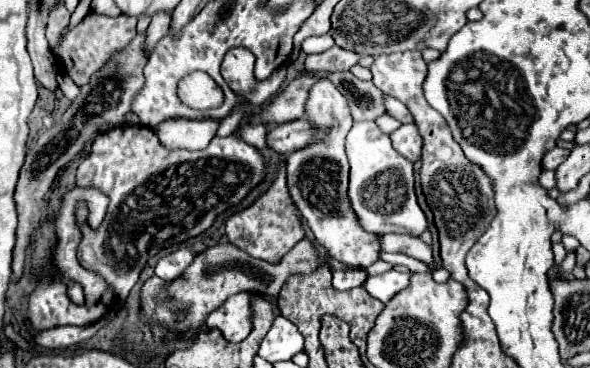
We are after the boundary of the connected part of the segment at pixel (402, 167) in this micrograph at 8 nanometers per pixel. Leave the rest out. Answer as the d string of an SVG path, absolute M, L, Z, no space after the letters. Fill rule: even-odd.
M354 122L346 136L346 156L350 162L350 202L364 230L374 234L412 234L428 230L428 220L414 194L412 162L392 148L392 140L378 132L374 122Z

